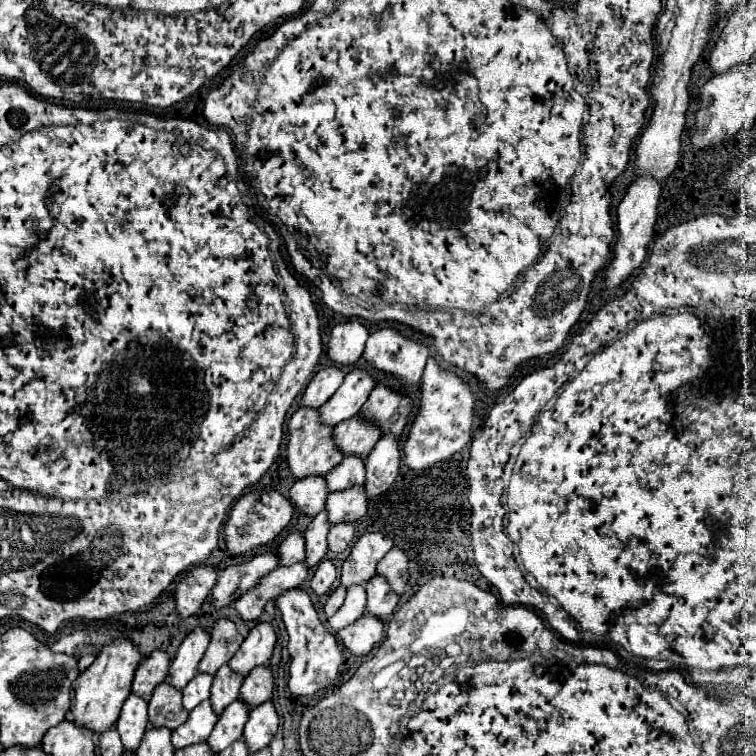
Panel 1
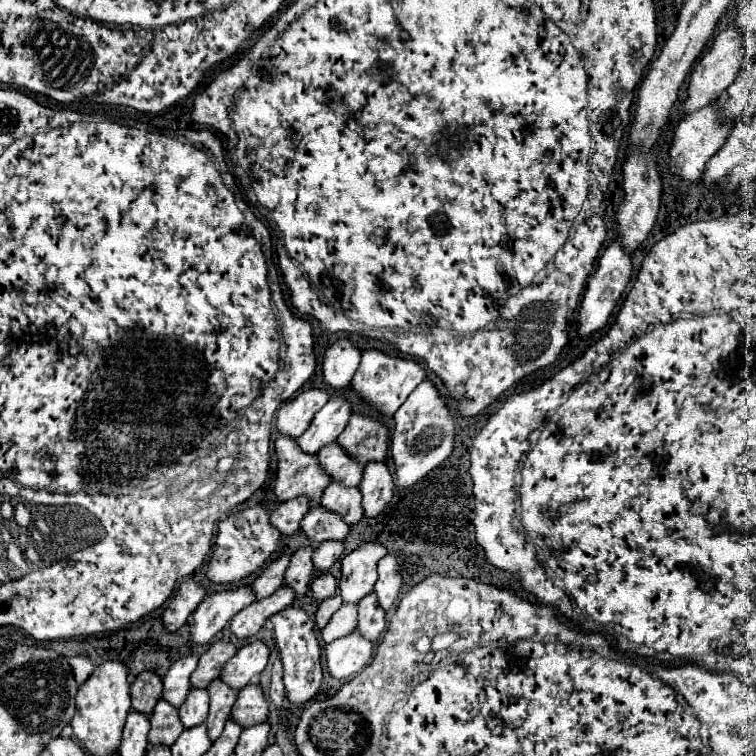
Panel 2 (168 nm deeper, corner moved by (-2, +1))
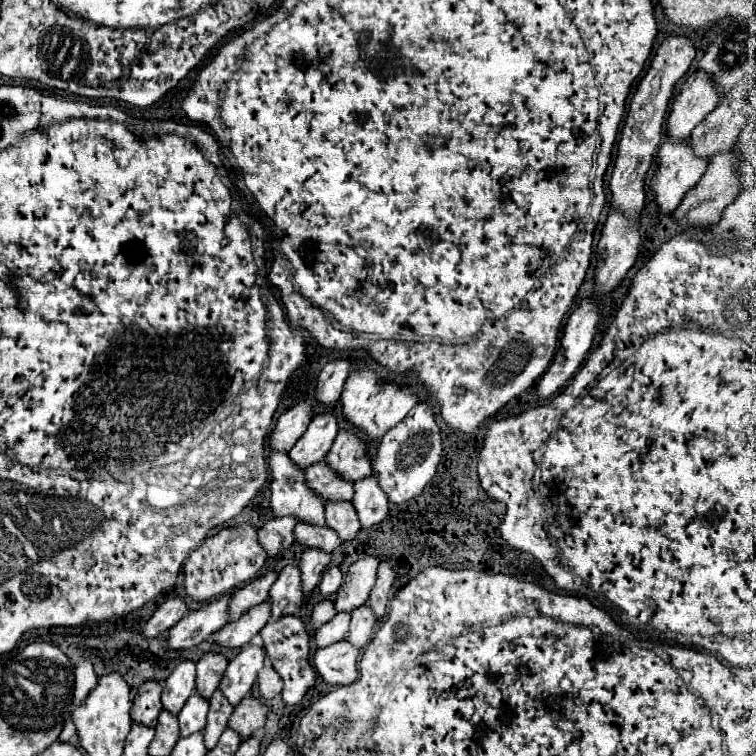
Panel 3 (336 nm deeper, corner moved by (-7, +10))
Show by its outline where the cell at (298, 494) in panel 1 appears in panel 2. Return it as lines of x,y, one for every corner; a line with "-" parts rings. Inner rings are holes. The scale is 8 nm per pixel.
297,497
293,501
283,501
277,505
277,509
271,513
273,525
283,533
283,535
293,535
299,531
301,517
309,511
309,501
305,497

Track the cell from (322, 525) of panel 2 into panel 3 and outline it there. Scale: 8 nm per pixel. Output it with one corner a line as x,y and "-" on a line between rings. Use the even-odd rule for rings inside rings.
298,522
294,528
294,538
302,548
316,548
320,552
334,552
340,546
340,538
334,530
330,530
328,526
312,526
312,524
304,524

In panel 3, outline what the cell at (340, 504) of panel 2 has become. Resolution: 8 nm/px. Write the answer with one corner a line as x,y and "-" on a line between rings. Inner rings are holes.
332,502
326,504
326,524
338,532
342,542
350,542
356,538
360,530
358,514
350,502

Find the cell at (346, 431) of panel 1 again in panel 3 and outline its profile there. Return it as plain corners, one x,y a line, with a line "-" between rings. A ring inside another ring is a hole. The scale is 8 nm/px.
322,460
320,464
314,464
310,466
306,472
304,472
304,480
306,480
306,486
318,494
324,502
344,502
344,500
350,500
354,490
352,490
352,484
346,480
342,480
338,474
334,476
334,472
328,468
328,464

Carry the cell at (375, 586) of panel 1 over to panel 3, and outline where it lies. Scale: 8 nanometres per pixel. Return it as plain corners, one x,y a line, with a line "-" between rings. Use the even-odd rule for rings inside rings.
362,606
358,608
356,612
352,612
352,620
350,620
350,630
348,630
348,636
346,640
350,644
354,644
354,648
358,650
364,650
366,644
372,640
372,634
376,630
376,618
374,618
374,612
370,612
368,606

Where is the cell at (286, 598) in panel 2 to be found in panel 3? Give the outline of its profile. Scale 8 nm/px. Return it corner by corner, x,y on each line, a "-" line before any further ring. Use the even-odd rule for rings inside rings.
262,602
250,608
240,620
230,622
224,628
220,628
210,640
224,648
234,648
234,650
242,648
244,644
248,644
252,636
256,636
264,628
268,618
270,618
270,604

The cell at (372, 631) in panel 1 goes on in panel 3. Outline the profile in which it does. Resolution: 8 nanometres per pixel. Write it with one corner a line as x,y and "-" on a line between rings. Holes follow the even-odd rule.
342,640
332,646
318,648
314,652
312,664
326,684
348,686
358,678
358,656
360,650

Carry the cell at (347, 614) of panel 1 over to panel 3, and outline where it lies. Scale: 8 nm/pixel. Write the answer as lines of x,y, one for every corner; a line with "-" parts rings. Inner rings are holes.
346,612
336,614
328,624
324,624
320,630
316,630
316,634
314,634
316,646
326,648
334,642
344,640
346,632
348,632
348,624
350,624
350,614
346,614

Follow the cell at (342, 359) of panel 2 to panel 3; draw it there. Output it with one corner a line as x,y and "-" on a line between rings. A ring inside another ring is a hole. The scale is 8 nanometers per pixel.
334,360
324,366
324,370
318,376
318,384
316,384
318,404
322,404
324,408
330,408
340,400
344,380
348,376
348,368
350,368
348,360

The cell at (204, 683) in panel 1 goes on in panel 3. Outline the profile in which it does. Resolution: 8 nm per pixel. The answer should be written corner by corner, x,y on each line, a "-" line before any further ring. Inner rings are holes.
192,694
184,708
178,714
178,722
180,722
180,738
186,738
194,732
202,732
204,724
206,724
206,714
208,714
208,702
202,696

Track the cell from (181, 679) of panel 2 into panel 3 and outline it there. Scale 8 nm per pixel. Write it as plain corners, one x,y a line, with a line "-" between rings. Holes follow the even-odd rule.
180,662
176,666
176,670
164,682
162,704
174,716
182,710
184,702
194,692
194,678
196,678
196,664
194,662

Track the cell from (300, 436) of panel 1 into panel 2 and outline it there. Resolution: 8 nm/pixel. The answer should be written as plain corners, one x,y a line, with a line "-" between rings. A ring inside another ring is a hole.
279,435
275,441
275,453
279,459
275,495
279,501
287,501
299,495
307,495
319,503
323,489
331,483
329,473
317,465
317,455
309,457
301,453
297,439

